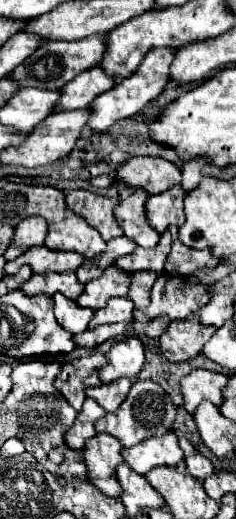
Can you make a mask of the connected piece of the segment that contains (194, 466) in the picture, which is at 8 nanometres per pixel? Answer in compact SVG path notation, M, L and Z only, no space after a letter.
M179 438L179 442L181 442L181 448L183 448L183 452L185 452L187 470L189 470L189 474L191 474L193 478L203 480L203 478L215 474L215 468L213 468L213 464L211 464L211 460L205 458L203 454L199 454L199 450L197 450L187 438Z

